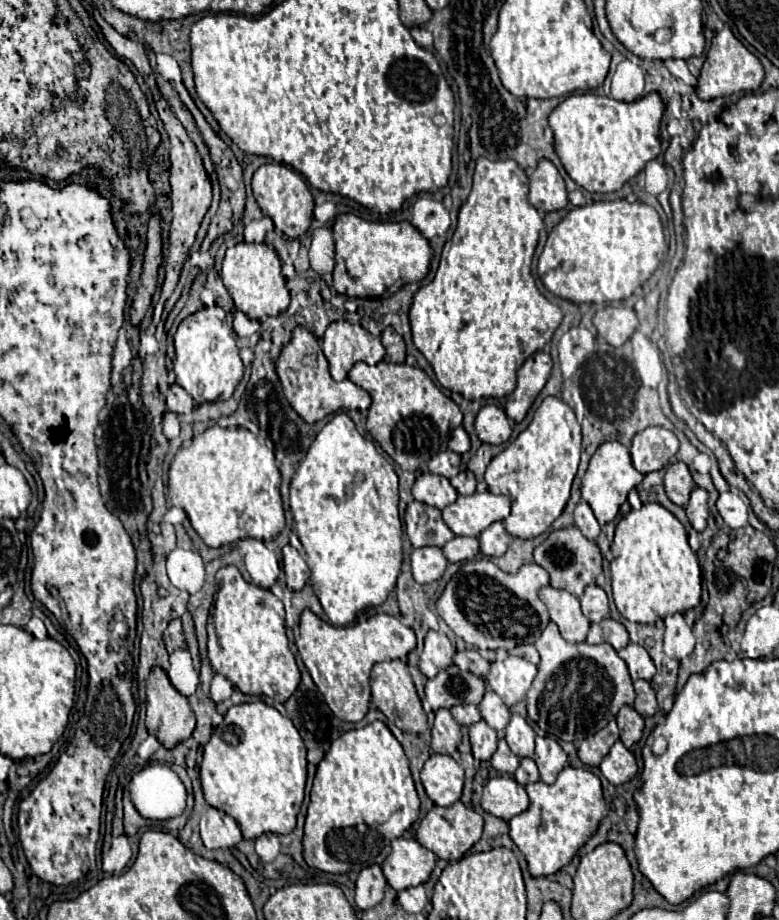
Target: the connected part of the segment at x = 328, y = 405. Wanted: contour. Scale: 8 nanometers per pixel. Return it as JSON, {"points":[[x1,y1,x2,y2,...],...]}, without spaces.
{"points":[[296,326,292,330,290,342,282,346,282,352,276,360,276,374,282,382,286,400,308,424,314,424,338,410,368,410,372,402,370,394,356,386,354,382,350,382,348,378,342,382,332,380,326,356,320,348,320,340,308,328,302,326]]}

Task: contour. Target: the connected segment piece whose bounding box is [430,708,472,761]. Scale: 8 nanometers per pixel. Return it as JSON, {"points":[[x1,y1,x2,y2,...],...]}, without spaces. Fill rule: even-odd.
{"points":[[438,710,436,712,436,720,432,724,432,752,438,754,450,755,456,761,462,758,471,758,471,752,460,753,458,747,460,745,460,724,452,718,450,710]]}

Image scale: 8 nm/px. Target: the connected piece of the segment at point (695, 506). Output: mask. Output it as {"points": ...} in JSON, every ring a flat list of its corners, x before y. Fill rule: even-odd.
{"points":[[694,488,690,502,686,504,686,514,688,520,692,524,694,530,702,532,706,528,706,520,708,520,708,492,704,488]]}

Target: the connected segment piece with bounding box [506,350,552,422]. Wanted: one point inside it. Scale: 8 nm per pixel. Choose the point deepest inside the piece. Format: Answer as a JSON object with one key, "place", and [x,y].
{"place":[532,376]}

